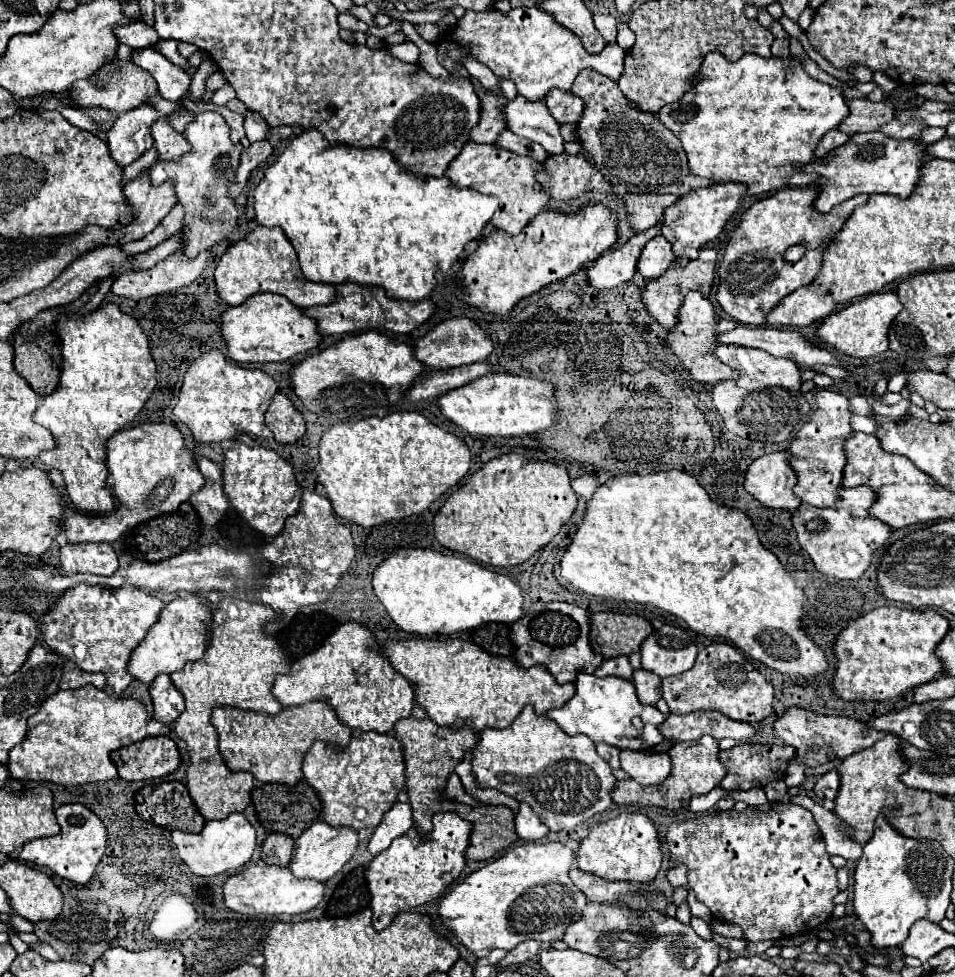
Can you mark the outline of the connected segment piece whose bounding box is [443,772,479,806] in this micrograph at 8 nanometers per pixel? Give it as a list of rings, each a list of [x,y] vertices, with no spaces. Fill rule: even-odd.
[[[455,772],[449,776],[443,794],[445,794],[445,798],[451,800],[451,802],[455,800],[455,802],[459,802],[459,804],[471,804],[471,806],[477,806],[477,804],[479,804],[473,796],[469,796],[469,794],[465,792],[465,788],[463,788],[463,784],[461,784],[461,780],[459,780],[459,776],[457,776]]]

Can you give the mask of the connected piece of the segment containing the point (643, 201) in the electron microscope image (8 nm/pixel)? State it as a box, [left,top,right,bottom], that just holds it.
[625,194,675,232]

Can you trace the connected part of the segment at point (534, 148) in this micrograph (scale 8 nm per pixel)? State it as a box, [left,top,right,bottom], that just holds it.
[495,130,549,160]

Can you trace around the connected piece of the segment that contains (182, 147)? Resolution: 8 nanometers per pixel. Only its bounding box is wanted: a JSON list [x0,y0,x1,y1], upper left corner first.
[151,118,189,160]

